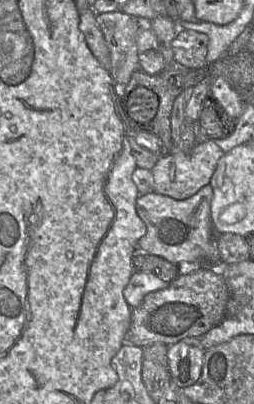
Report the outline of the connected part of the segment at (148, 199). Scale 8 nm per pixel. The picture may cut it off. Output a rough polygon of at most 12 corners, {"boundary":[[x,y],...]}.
{"boundary":[[209,184],[185,200],[140,194],[137,249],[180,274],[220,269]]}

